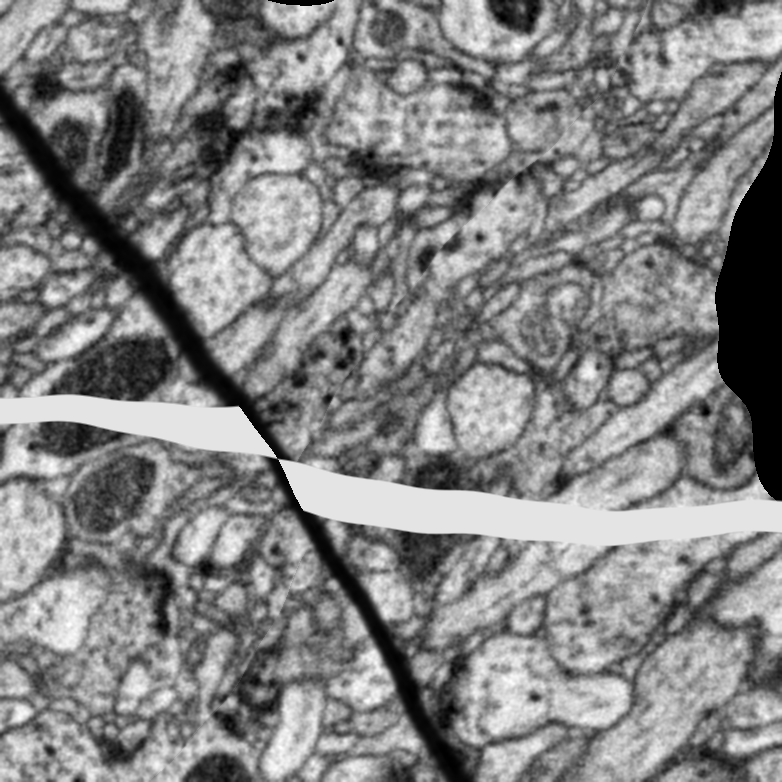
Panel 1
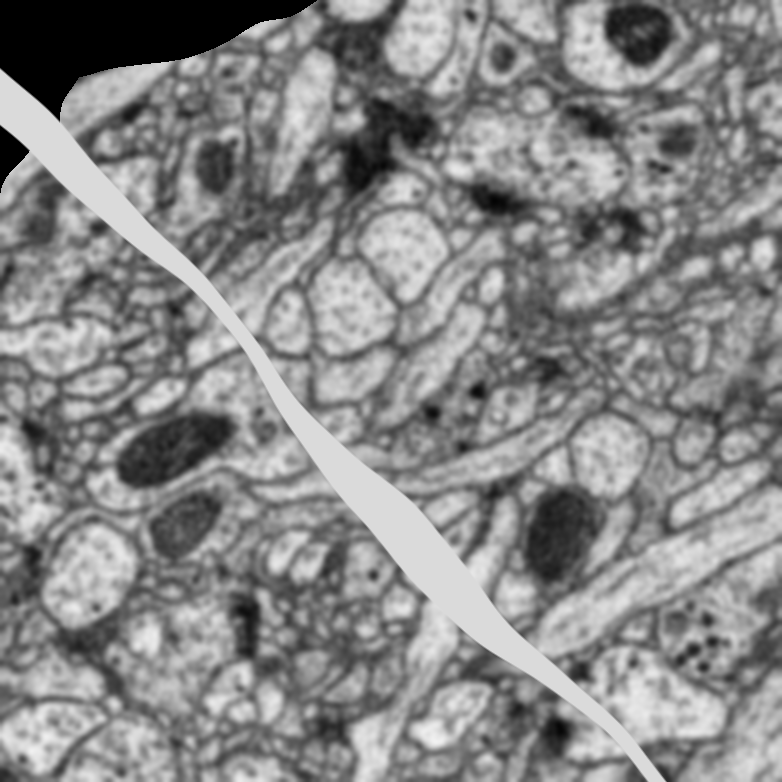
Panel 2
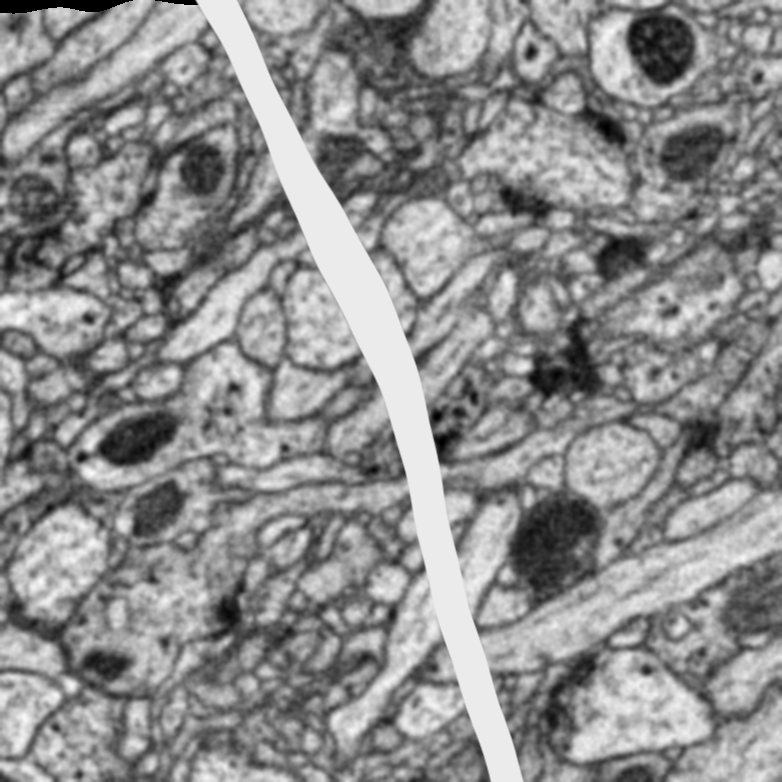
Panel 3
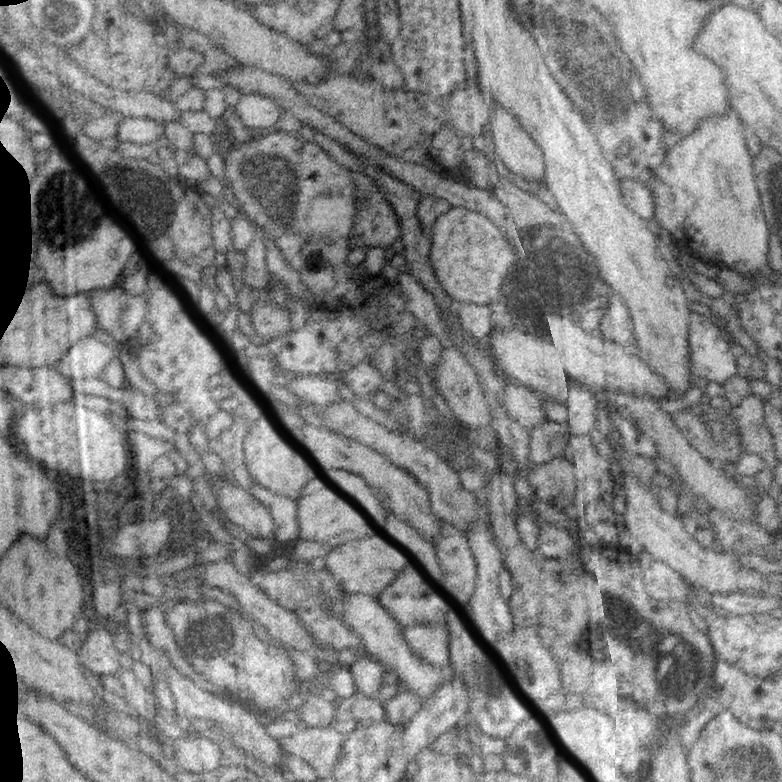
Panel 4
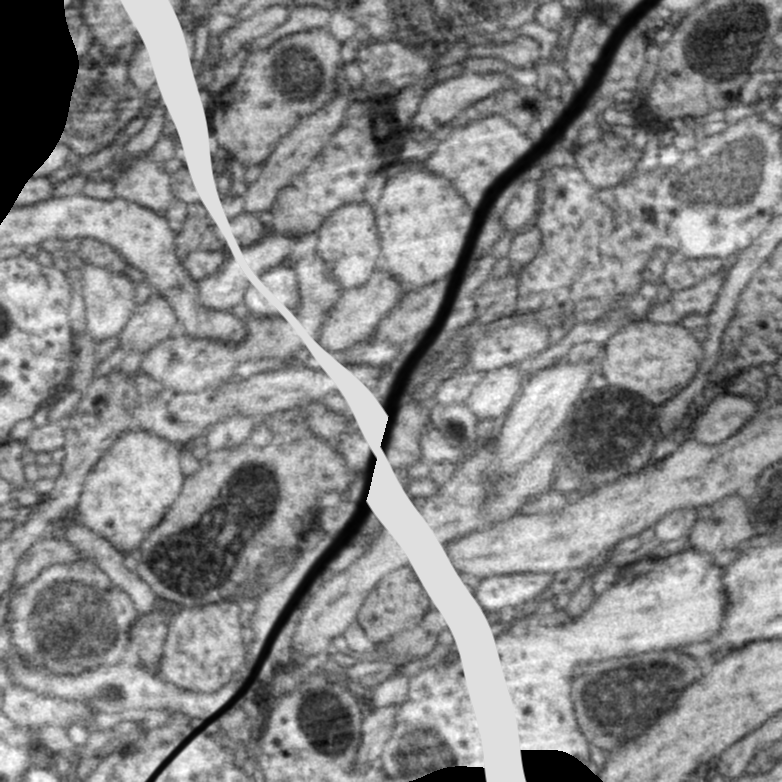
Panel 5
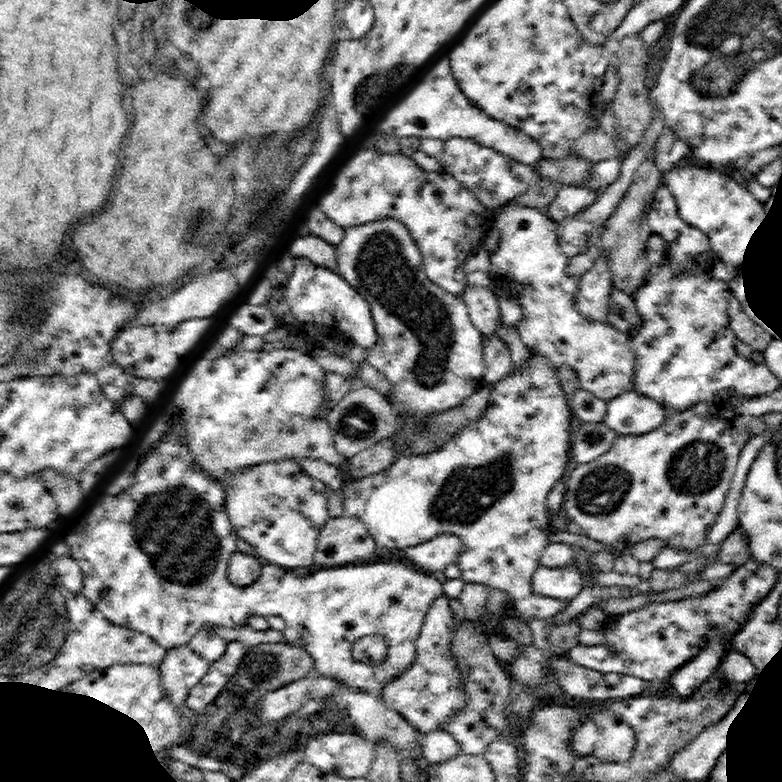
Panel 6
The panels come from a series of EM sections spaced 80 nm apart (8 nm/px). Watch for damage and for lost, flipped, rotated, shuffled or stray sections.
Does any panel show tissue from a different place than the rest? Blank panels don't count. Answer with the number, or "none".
6

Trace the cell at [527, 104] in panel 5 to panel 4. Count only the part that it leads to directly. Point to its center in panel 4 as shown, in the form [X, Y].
[229, 446]

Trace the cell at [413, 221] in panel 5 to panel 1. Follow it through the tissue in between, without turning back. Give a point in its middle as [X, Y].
[214, 284]

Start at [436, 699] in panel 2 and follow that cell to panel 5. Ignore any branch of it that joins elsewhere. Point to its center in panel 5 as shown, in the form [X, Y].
[495, 593]

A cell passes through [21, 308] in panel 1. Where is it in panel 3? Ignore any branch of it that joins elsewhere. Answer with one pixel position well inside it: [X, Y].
[111, 355]

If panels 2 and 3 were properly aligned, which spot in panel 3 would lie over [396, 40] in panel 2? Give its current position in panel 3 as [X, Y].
[425, 30]

